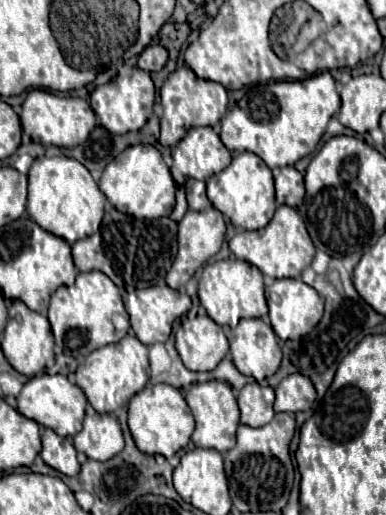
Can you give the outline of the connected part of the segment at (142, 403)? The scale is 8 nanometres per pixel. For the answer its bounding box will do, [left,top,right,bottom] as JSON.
[129,383,195,459]

